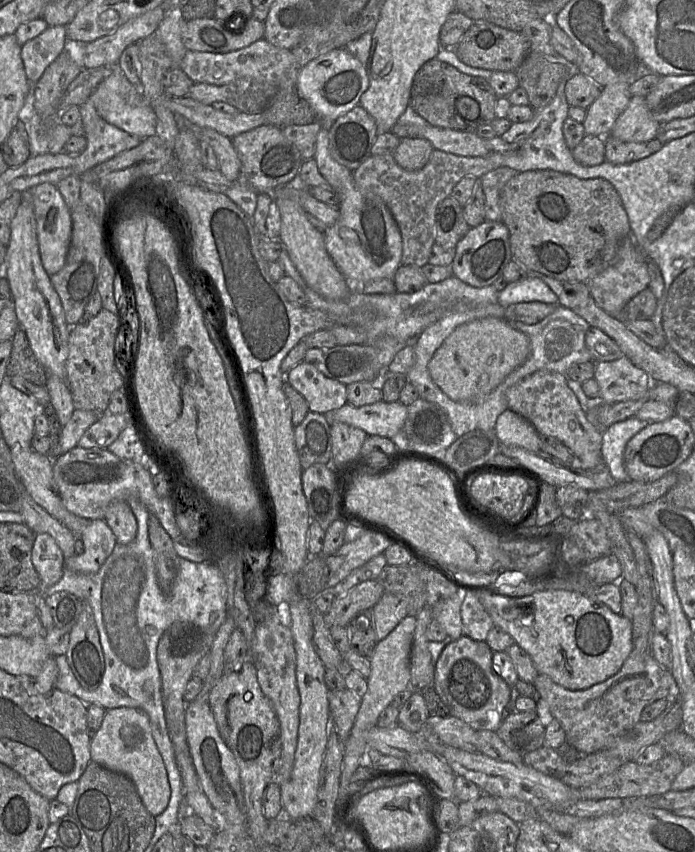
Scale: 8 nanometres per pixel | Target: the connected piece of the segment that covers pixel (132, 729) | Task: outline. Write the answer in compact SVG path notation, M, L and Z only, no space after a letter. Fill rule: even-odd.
M132 707L106 710L99 729L91 737L89 750L92 761L127 776L134 783L151 815L155 817L166 809L171 794L167 772L143 710Z

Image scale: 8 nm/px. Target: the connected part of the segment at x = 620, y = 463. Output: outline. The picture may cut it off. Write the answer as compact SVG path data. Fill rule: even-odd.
M633 416L624 421L614 423L602 431L603 460L616 483L630 481L624 467L625 447L628 441L647 425L647 422Z

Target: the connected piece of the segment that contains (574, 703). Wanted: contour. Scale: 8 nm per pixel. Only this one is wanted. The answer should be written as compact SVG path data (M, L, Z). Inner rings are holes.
M629 656L615 675L585 690L565 689L544 674L538 674L533 684L564 730L566 743L580 754L605 749L611 739L639 721L657 718L669 707L671 699L679 697L674 676L653 656L644 659Z

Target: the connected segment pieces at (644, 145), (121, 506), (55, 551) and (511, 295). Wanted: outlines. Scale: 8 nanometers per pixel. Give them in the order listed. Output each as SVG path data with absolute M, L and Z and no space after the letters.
M607 135L604 142L605 160L612 164L627 164L644 159L664 146L657 138L648 142L623 142Z
M126 501L112 502L106 509L104 521L118 543L128 544L135 539L137 521Z
M47 533L36 534L31 554L42 587L55 585L63 576L65 558L55 539Z
M532 274L521 281L508 283L498 294L498 303L502 306L533 301L559 304L557 295L539 277Z

